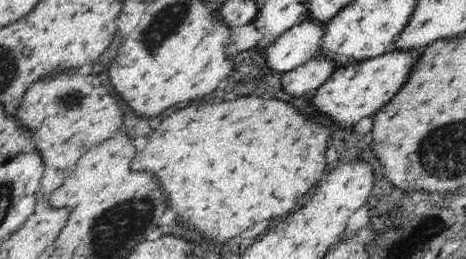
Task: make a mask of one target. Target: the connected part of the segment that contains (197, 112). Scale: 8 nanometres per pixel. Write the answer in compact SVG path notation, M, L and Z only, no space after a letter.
M247 95L235 101L187 105L165 117L153 131L148 135L145 148L134 157L132 167L157 175L173 207L179 211L179 219L183 219L187 227L197 229L203 243L223 243L239 237L258 222L280 220L289 215L296 208L298 198L322 180L327 165L327 123L275 97Z

